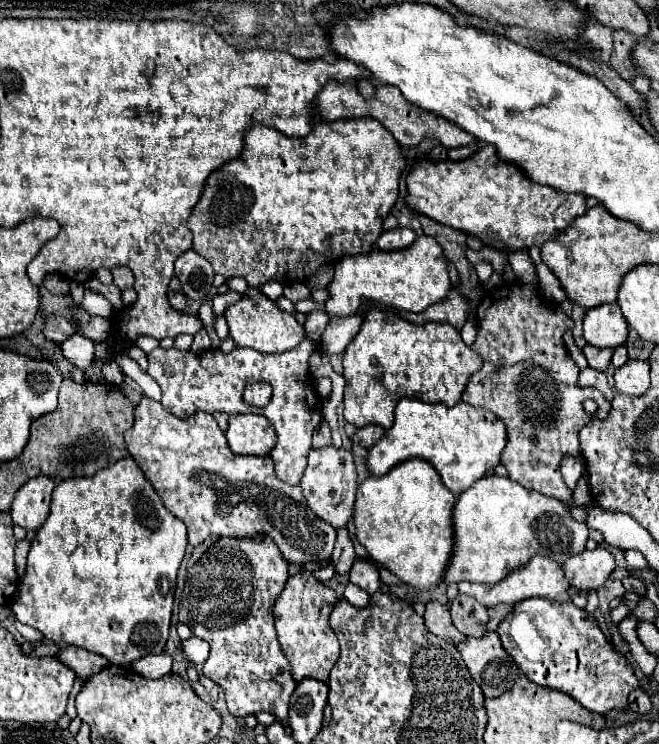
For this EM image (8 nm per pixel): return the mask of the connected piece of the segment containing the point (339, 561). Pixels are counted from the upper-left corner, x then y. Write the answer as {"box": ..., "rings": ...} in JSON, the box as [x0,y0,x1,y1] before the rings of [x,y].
{"box":[331,526,355,574],"rings":[[[347,526],[337,530],[337,544],[333,550],[333,558],[331,562],[337,568],[337,574],[347,574],[355,562],[355,552],[353,552],[353,540],[349,536]]]}

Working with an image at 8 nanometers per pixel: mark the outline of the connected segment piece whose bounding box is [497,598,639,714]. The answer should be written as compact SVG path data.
M529 598L515 604L497 628L507 654L539 686L557 688L573 696L591 712L607 714L613 708L625 708L631 690L639 688L631 664L605 640L593 616L589 618L573 602L551 602Z

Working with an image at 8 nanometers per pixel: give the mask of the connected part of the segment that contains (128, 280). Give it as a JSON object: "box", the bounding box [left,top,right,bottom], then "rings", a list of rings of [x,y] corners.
{"box":[111,266,135,290],"rings":[[[117,266],[117,268],[113,268],[111,272],[113,272],[113,278],[115,278],[115,284],[117,284],[121,290],[133,288],[135,278],[133,278],[133,272],[131,272],[129,268],[125,268],[125,266]]]}

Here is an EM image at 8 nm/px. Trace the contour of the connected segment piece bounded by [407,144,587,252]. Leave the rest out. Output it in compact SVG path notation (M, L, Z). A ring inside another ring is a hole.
M489 144L461 162L415 162L407 176L407 190L407 204L411 210L475 236L485 246L499 252L541 246L587 210L587 198L583 194L565 194L529 180L521 168L503 162L495 146Z

